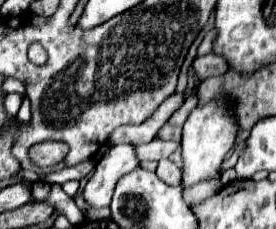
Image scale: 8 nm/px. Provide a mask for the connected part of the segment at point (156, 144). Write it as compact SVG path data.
M151 140L149 144L137 146L137 156L139 160L161 160L169 158L177 150L177 142L165 142L165 140Z

